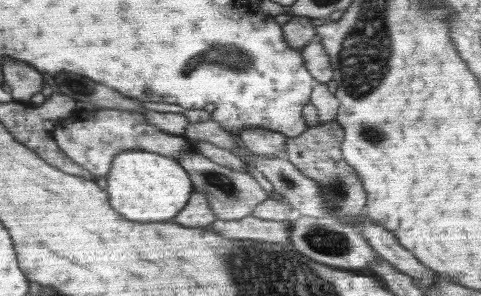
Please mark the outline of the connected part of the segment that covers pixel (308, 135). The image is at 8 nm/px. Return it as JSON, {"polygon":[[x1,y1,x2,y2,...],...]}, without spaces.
{"polygon":[[337,120,309,127,296,137,286,137,286,152,283,154,307,177,317,181,321,196,326,199,330,209,334,210,335,218,352,225,353,219,365,217,367,193,363,191,361,179,345,162,341,152,344,131]]}

